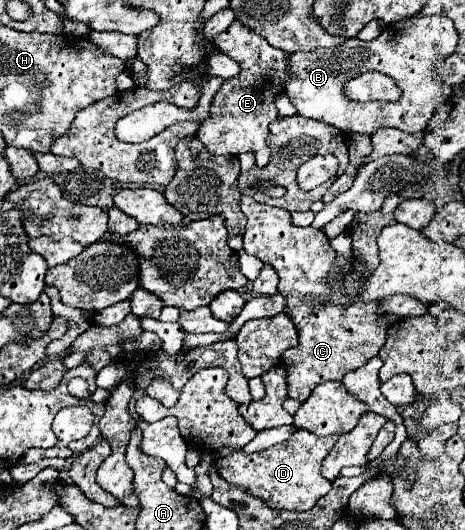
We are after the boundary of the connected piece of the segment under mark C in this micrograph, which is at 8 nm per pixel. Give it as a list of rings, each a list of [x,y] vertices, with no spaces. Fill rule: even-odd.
[[[243,194],[239,200],[241,212],[247,216],[247,228],[243,234],[243,250],[257,256],[261,262],[275,268],[279,274],[279,292],[287,296],[285,312],[291,314],[297,332],[299,344],[293,350],[283,354],[283,362],[293,362],[287,366],[287,390],[289,398],[305,402],[311,390],[327,380],[343,380],[351,370],[363,366],[369,358],[377,356],[385,342],[387,328],[377,326],[379,314],[373,310],[377,302],[359,302],[347,304],[349,296],[357,294],[361,288],[361,274],[349,270],[345,274],[343,290],[329,290],[325,286],[327,272],[333,266],[335,250],[329,244],[329,238],[317,228],[297,228],[291,224],[291,212],[259,204],[251,196]]]

